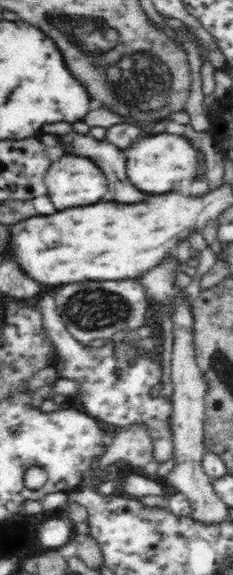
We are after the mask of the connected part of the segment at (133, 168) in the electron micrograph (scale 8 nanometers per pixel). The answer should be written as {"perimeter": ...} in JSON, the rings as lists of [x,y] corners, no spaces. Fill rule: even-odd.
{"perimeter":[[[162,129],[152,133],[150,137],[140,139],[130,149],[126,149],[128,157],[128,177],[132,185],[146,193],[169,193],[178,191],[182,183],[182,177],[188,177],[188,181],[196,179],[197,167],[199,167],[199,150],[195,144],[184,135],[178,137],[175,134],[164,132]]]}

